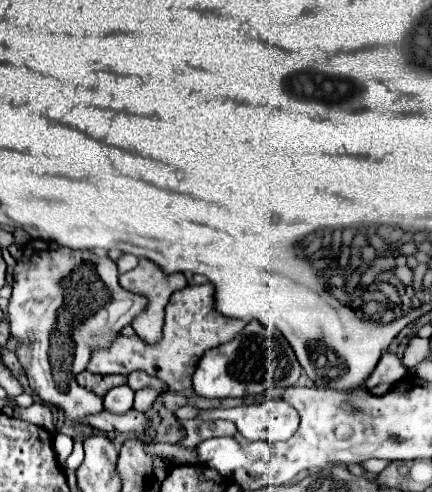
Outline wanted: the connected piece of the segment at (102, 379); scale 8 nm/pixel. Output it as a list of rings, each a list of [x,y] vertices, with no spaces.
[[[86,370],[78,374],[78,384],[84,386],[84,388],[90,388],[100,398],[104,398],[108,390],[122,386],[126,382],[128,382],[126,376],[100,376],[100,374],[92,374],[92,372],[86,372]]]

